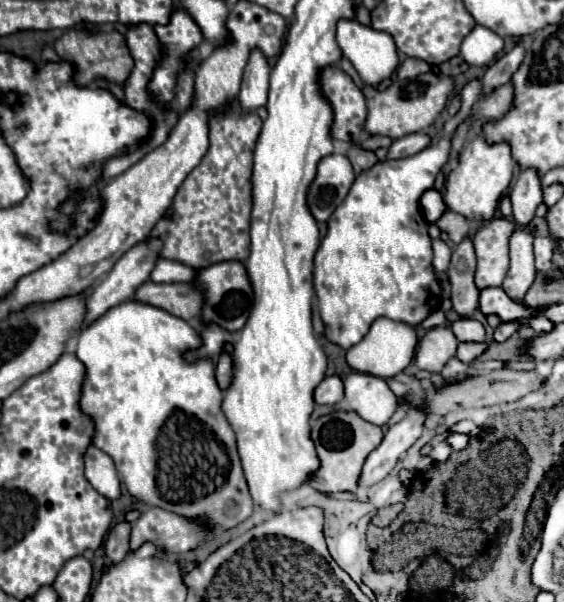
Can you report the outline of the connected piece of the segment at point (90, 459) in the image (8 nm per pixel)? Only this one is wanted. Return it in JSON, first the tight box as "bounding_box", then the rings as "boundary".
{"bounding_box":[85,446,119,498],"boundary":[[[89,446],[85,454],[85,476],[89,484],[105,498],[119,498],[119,478],[113,460],[95,446]]]}

